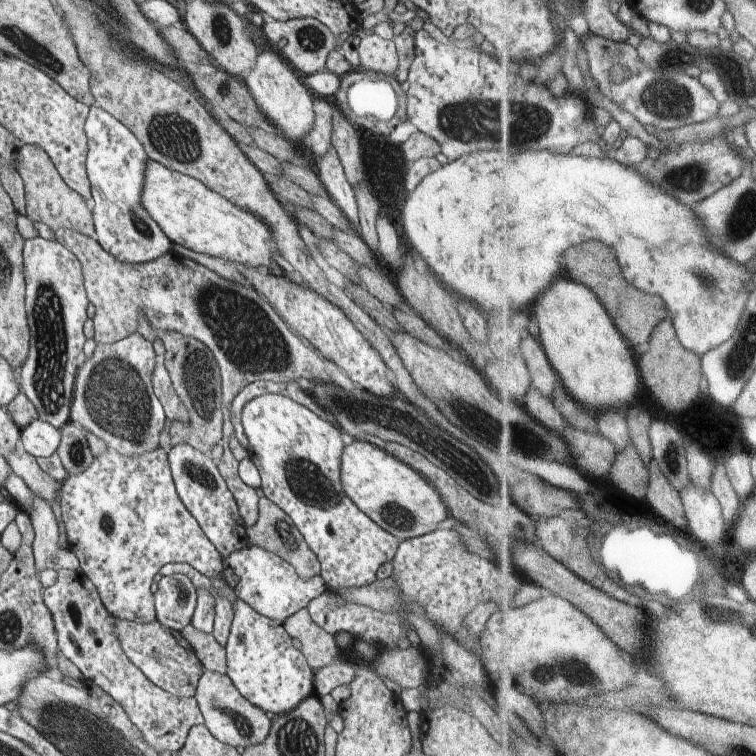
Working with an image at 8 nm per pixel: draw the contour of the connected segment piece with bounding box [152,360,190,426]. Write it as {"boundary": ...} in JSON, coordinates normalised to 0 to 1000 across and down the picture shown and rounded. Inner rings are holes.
{"boundary":[[[212,476],[206,479],[204,492],[201,492],[201,508],[204,521],[214,534],[220,552],[226,557],[241,558],[241,563],[246,563],[251,558],[251,545],[246,542],[246,537],[237,528],[218,481],[214,481]]]}

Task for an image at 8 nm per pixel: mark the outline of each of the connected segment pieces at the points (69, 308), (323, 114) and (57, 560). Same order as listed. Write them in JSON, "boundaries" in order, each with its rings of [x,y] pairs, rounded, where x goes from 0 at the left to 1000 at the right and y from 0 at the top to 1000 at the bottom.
{"boundaries":[[[[50,311],[33,317],[30,333],[40,463],[34,479],[26,487],[28,519],[50,542],[50,554],[79,567],[91,558],[98,503],[115,450],[108,434],[116,422],[114,410],[119,399],[111,378],[108,349],[86,325]]],[[[414,127],[415,164],[405,180],[405,188],[419,212],[426,210],[438,196],[440,175],[440,142],[434,135]]],[[[45,655],[45,672],[37,677],[41,685],[46,710],[42,725],[48,759],[58,754],[99,753],[106,751],[106,742],[91,725],[82,725],[77,720],[78,700],[74,684],[66,667]]]]}

